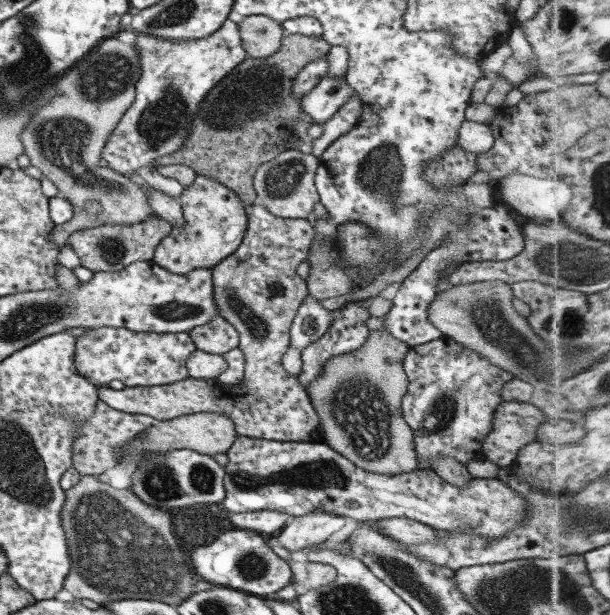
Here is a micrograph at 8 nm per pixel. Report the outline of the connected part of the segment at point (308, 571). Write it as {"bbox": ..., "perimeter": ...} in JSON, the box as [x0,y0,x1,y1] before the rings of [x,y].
{"bbox":[288,559,337,595],"perimeter":[[[292,559],[288,560],[293,580],[297,587],[297,594],[302,595],[309,588],[315,588],[320,585],[328,584],[337,577],[337,572],[330,564],[316,562],[298,562]]]}

